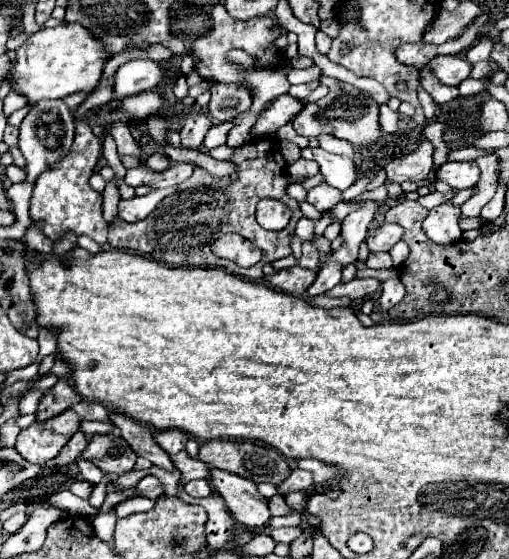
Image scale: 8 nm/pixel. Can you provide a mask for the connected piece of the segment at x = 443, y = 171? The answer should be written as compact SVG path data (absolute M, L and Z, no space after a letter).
M449 161L435 169L435 179L447 181L453 189L467 189L479 181L479 167L473 161Z

